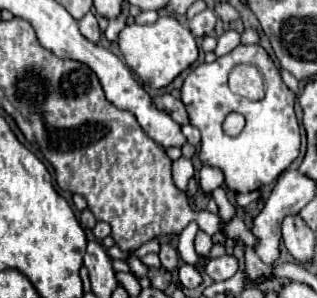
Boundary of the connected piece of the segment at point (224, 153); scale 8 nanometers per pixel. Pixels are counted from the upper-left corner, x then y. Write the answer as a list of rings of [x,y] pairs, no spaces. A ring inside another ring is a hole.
[[[240,44],[230,54],[220,56],[212,64],[198,64],[184,78],[180,88],[180,100],[186,106],[190,124],[202,132],[200,144],[200,162],[202,166],[218,166],[224,172],[224,186],[234,194],[248,194],[262,186],[272,184],[288,166],[296,160],[300,150],[300,128],[294,114],[296,92],[282,84],[278,68],[274,66],[270,54],[262,46],[244,46]],[[236,64],[254,64],[260,68],[266,80],[266,96],[260,102],[252,102],[238,94],[232,94],[228,88],[228,74]],[[240,112],[246,118],[246,126],[238,136],[228,136],[222,130],[226,114]]]

